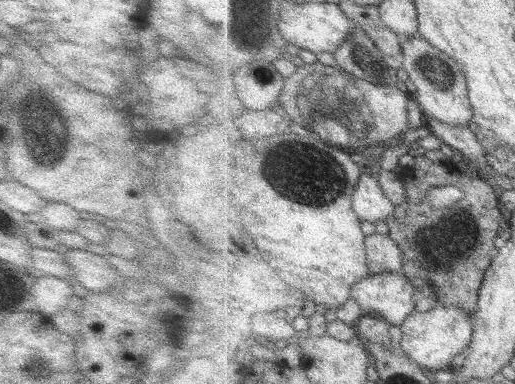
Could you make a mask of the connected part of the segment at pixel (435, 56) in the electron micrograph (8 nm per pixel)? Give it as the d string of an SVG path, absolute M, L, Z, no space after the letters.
M423 36L405 37L407 42L403 45L403 68L409 74L411 81L417 86L415 94L424 119L436 119L454 127L466 128L471 126L475 119L475 110L471 103L471 94L467 74L463 66L450 54L436 49L427 38Z

